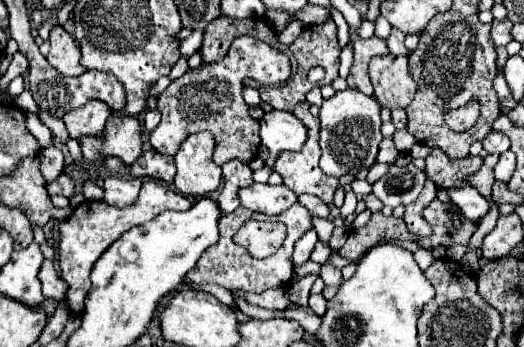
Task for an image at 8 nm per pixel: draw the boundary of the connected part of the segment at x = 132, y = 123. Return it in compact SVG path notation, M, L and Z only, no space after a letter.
M111 114L103 134L105 134L103 142L97 140L95 136L79 140L87 170L93 170L91 158L95 158L97 150L103 156L119 156L125 164L133 164L143 154L143 124L139 122L139 118Z

